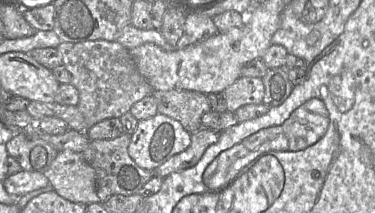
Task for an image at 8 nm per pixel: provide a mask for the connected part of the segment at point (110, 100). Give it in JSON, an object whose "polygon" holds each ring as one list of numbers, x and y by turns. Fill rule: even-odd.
{"polygon":[[94,40,60,42,57,50,71,74,71,84,78,90,77,107,86,123,86,133,94,124,107,118,120,118,131,106,152,94,153,89,140,74,130,51,117,41]]}

